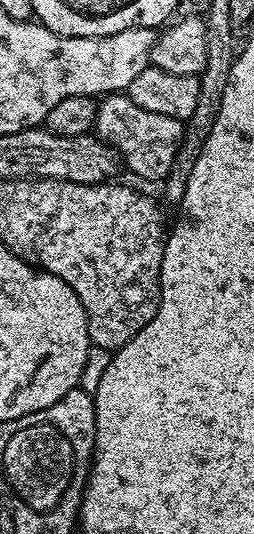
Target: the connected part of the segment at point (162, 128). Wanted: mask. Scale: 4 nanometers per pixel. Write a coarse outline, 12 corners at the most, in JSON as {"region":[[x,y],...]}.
{"region":[[128,94],[97,104],[96,138],[133,175],[160,184],[185,123]]}

